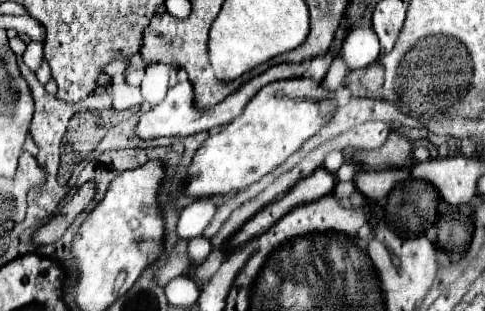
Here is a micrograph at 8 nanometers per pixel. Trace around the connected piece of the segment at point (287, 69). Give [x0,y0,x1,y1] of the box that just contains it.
[135,61,309,141]

